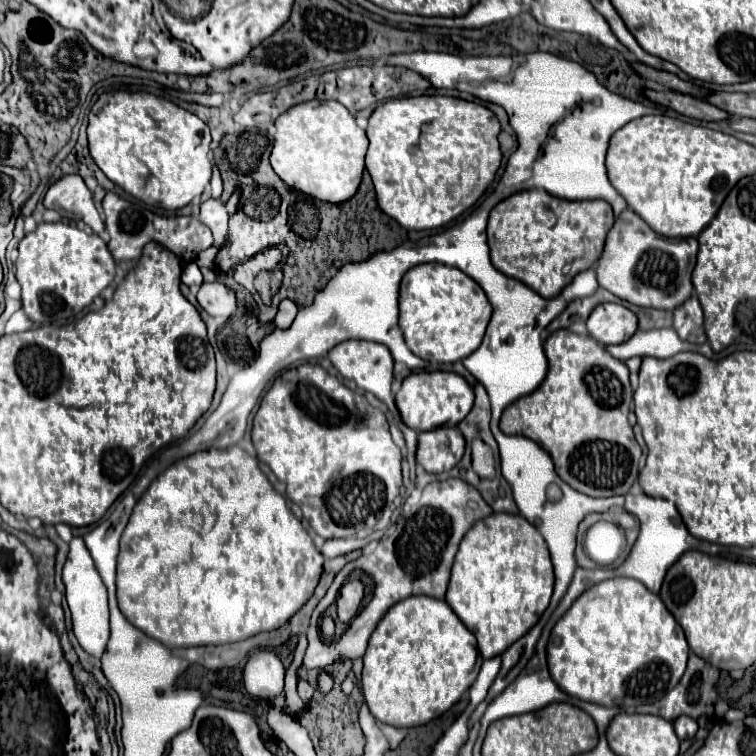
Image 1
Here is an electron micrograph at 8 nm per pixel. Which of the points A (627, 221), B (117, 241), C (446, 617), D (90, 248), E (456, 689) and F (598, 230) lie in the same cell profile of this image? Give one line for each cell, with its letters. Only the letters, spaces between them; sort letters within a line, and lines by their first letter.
A
B
C E
D
F

